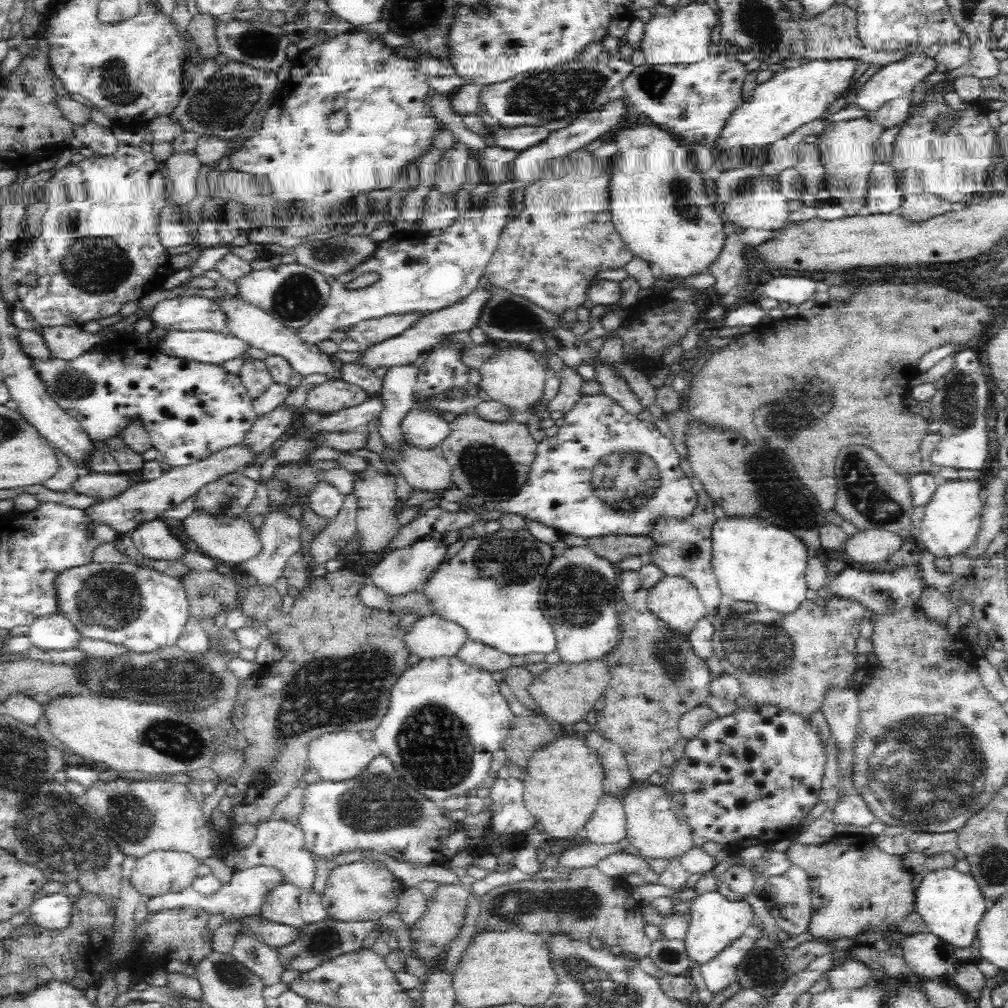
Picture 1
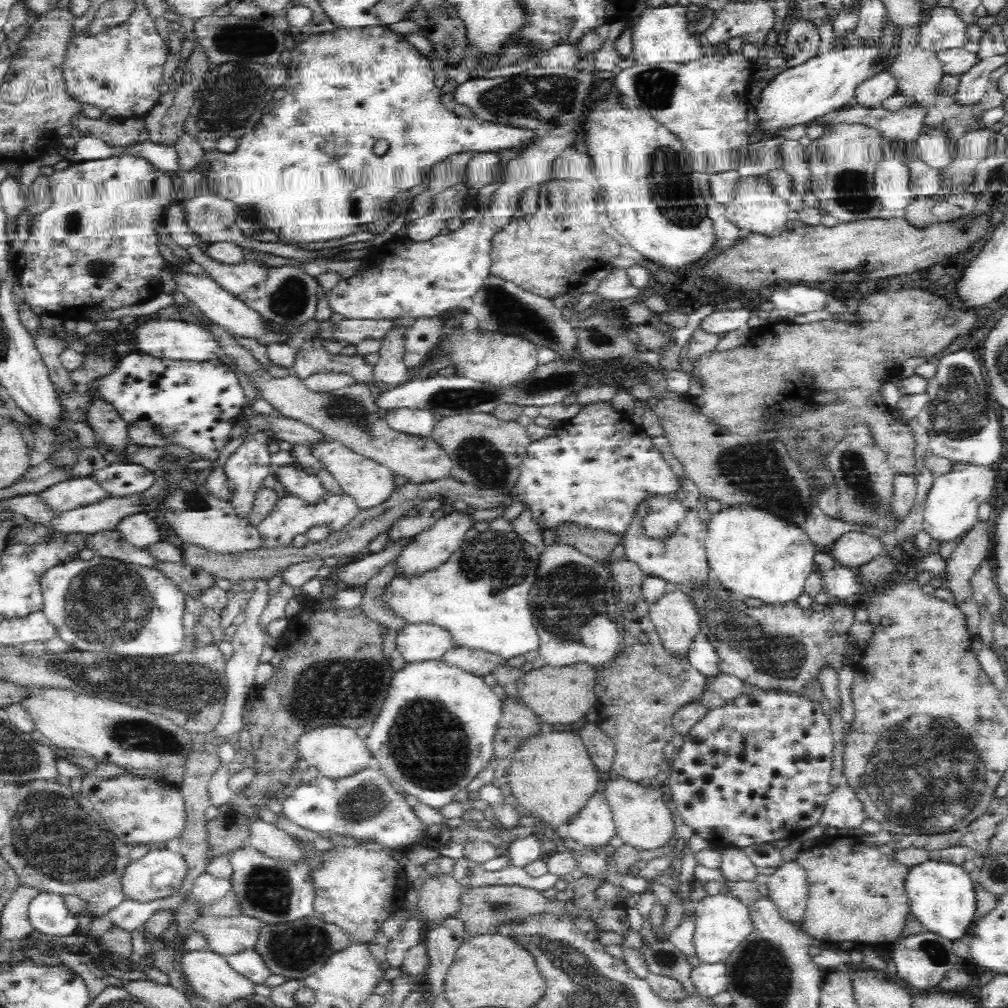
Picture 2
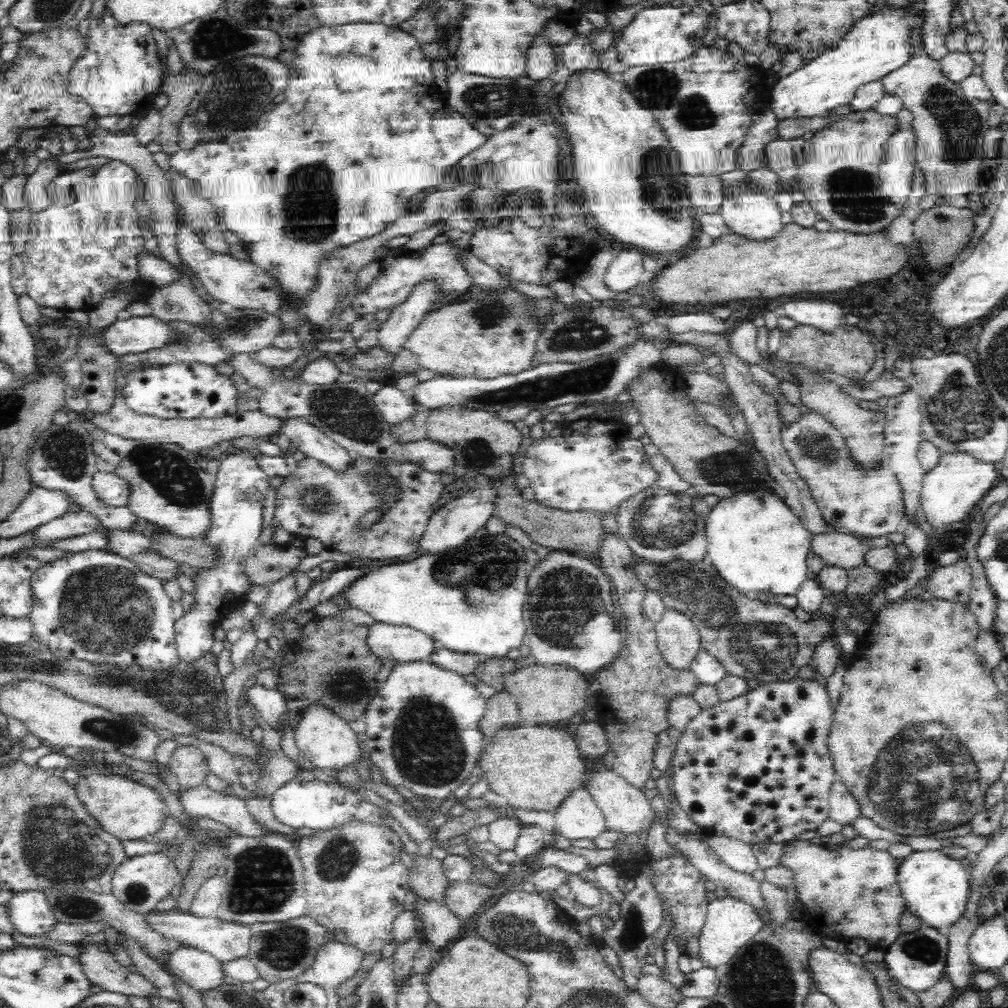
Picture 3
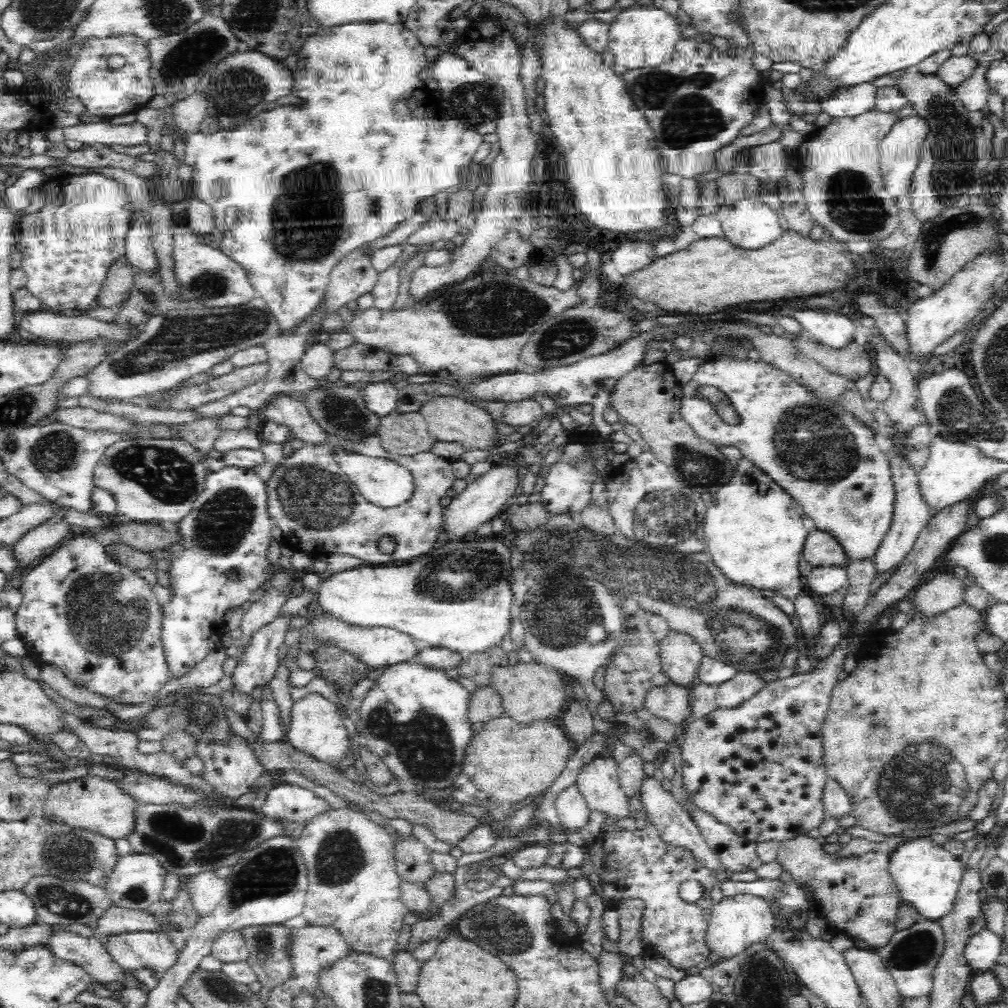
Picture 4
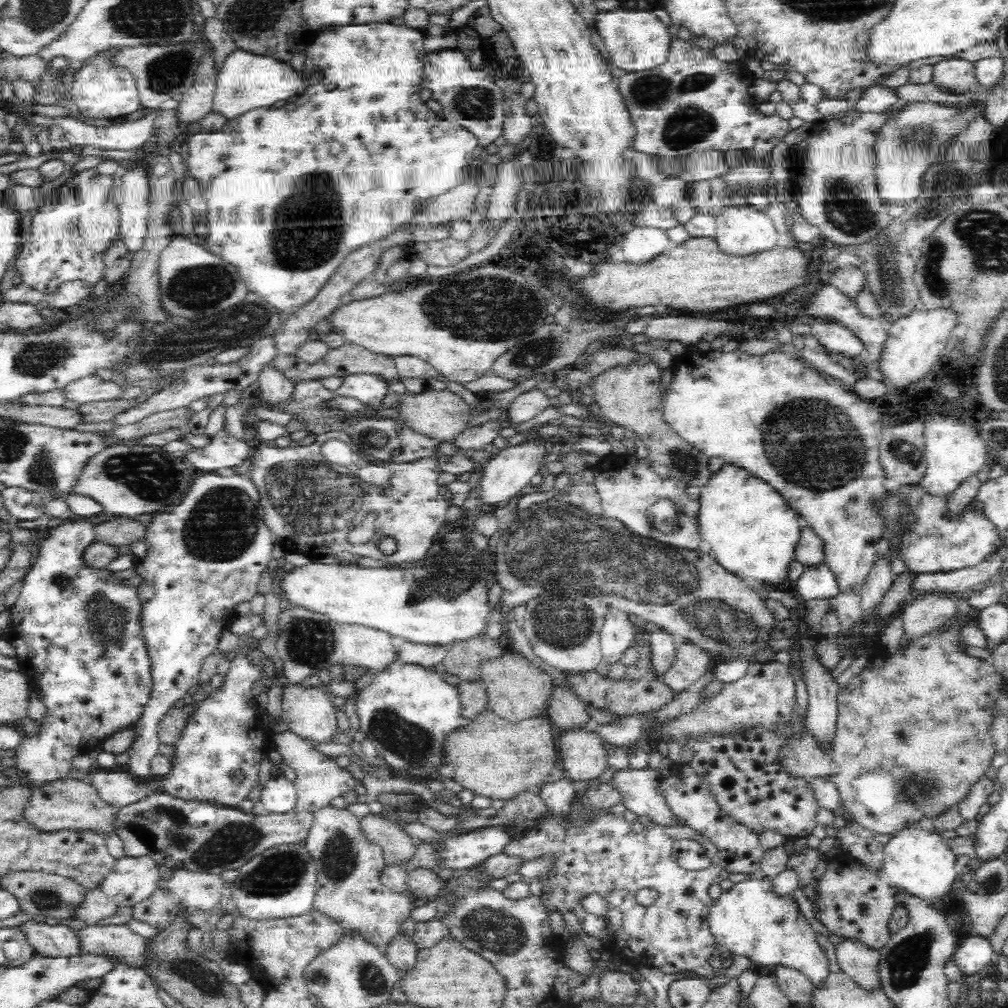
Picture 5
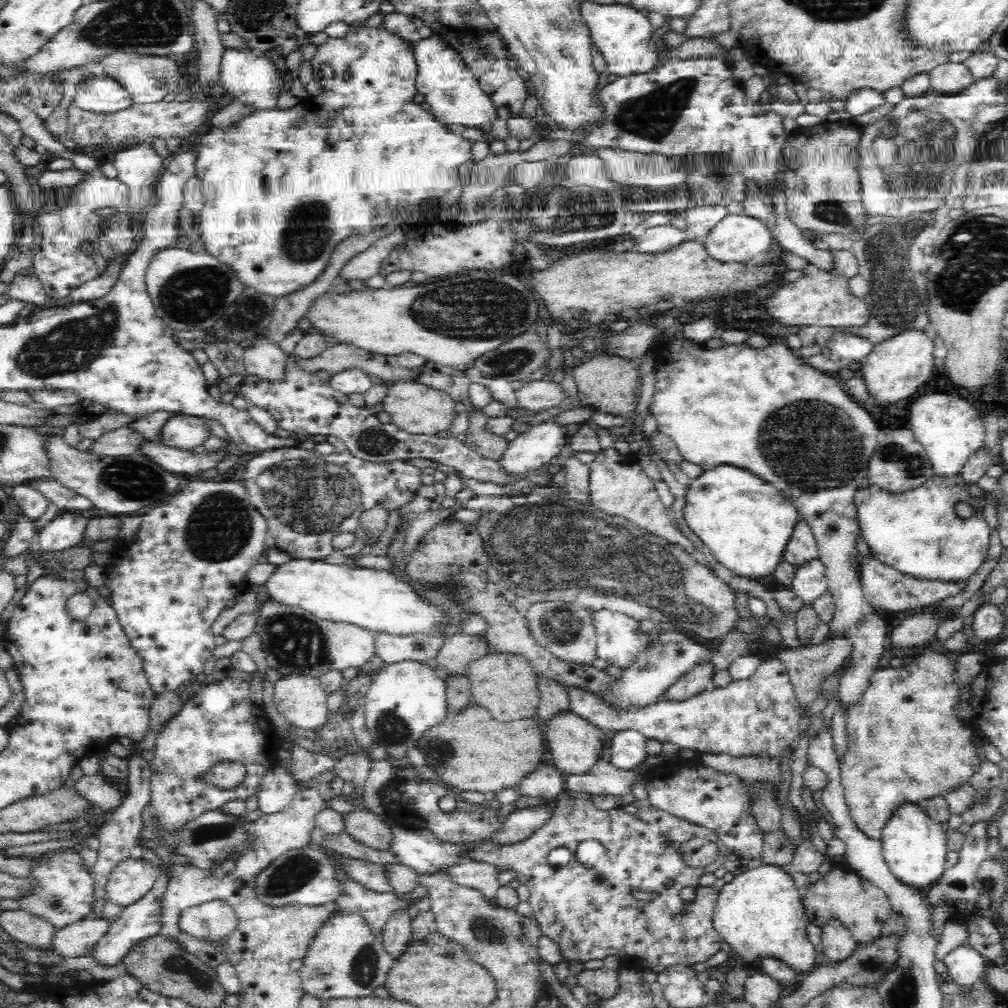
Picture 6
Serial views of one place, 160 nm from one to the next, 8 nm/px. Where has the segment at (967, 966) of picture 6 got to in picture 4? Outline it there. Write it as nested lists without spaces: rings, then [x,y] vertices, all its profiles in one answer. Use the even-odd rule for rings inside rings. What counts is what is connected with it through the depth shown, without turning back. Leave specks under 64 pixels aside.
[[[986,928],[970,938],[964,954],[975,973],[987,972],[991,966],[997,964],[1002,948],[1005,948],[1004,938]]]

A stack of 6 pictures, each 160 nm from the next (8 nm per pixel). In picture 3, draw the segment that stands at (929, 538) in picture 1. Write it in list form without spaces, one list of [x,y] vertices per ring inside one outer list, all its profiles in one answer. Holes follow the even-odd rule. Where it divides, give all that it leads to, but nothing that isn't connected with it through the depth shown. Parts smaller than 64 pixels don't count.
[[[940,451],[940,462],[925,472],[921,480],[921,491],[919,503],[925,521],[935,529],[950,528],[952,524],[964,520],[970,512],[975,510],[974,506],[994,488],[994,480],[997,476],[994,463],[980,462],[966,453],[942,453]]]

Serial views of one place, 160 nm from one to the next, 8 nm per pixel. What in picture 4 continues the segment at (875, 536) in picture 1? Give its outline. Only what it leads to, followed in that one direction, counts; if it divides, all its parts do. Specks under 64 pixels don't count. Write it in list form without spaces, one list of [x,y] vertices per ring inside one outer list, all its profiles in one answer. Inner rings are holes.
[[[818,529],[807,534],[802,554],[804,559],[815,567],[844,568],[850,561],[844,545],[834,535]]]

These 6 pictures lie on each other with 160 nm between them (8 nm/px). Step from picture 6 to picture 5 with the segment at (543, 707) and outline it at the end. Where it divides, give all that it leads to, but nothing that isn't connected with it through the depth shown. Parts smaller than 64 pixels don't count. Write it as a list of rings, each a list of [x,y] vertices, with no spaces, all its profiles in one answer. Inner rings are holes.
[[[555,686],[545,715],[563,732],[574,729],[588,729],[591,718],[586,711],[586,703],[578,699],[572,691]]]

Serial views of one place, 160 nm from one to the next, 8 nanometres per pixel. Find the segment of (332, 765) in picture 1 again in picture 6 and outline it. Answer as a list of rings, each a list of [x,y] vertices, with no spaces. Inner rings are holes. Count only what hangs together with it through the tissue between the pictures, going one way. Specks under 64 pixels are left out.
[[[305,675],[282,677],[275,682],[273,704],[292,726],[320,730],[328,722],[327,695],[316,678]]]

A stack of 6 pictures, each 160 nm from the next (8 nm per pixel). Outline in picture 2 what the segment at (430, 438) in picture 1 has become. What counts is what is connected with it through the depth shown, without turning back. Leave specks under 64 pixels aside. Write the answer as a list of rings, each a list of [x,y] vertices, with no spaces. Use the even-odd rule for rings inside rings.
[[[396,408],[387,411],[384,420],[394,431],[429,437],[436,427],[438,417],[428,410]]]

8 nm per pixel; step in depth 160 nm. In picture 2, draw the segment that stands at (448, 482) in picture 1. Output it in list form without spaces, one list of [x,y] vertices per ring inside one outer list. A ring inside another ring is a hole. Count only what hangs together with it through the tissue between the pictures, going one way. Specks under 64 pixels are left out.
[[[211,321],[200,325],[216,335],[226,356],[232,358],[232,367],[242,370],[247,376],[252,375],[258,381],[259,396],[272,406],[276,414],[312,426],[312,429],[328,435],[331,440],[336,439],[354,452],[390,468],[395,476],[402,476],[408,483],[434,482],[451,472],[453,464],[449,454],[430,437],[414,436],[388,427],[386,420],[378,416],[375,399],[367,383],[357,382],[350,388],[334,390],[330,394],[318,394],[310,392],[303,379],[295,372],[282,378],[269,378],[263,374],[259,361],[236,341],[236,337]]]

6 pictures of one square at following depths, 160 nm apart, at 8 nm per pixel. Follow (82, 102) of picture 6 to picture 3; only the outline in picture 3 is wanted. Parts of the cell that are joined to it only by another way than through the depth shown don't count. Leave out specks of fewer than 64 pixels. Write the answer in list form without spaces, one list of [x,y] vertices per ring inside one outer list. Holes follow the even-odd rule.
[[[105,6],[102,16],[92,19],[86,25],[88,42],[78,55],[69,72],[69,89],[74,98],[80,98],[91,106],[95,117],[134,116],[149,110],[153,100],[161,91],[162,62],[158,57],[158,46],[152,37],[152,27],[146,21],[133,20],[124,26],[114,17],[110,6]]]

